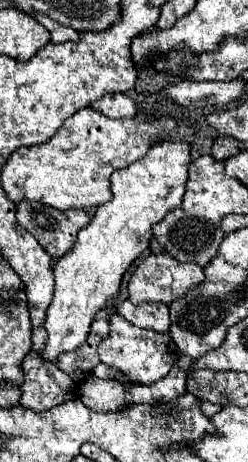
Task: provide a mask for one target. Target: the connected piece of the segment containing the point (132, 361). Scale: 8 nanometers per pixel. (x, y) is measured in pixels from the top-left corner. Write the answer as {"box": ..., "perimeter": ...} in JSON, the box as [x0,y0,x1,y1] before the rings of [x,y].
{"box":[98,314,178,384],"perimeter":[[[120,314],[110,316],[110,334],[100,342],[98,354],[100,354],[100,362],[104,362],[108,368],[118,370],[128,382],[136,382],[136,384],[158,382],[170,372],[170,368],[176,364],[178,358],[178,350],[174,340],[170,338],[170,332],[160,334],[152,328],[134,326]]]}

